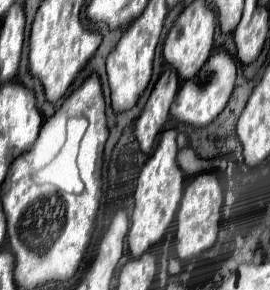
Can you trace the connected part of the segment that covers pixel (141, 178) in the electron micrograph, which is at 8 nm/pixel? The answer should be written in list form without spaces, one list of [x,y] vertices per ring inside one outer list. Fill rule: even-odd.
[[[164,131],[160,137],[160,143],[156,147],[156,151],[152,153],[152,157],[146,161],[146,165],[142,167],[140,175],[138,175],[138,183],[136,183],[136,193],[134,193],[134,213],[132,213],[132,223],[130,223],[130,231],[128,231],[128,247],[132,257],[140,257],[142,253],[148,251],[148,247],[156,245],[166,229],[170,227],[170,223],[174,221],[174,215],[180,207],[180,199],[182,199],[182,191],[184,191],[184,173],[176,163],[176,131]]]

